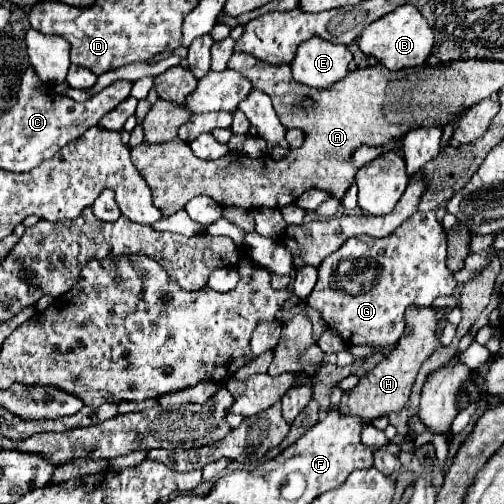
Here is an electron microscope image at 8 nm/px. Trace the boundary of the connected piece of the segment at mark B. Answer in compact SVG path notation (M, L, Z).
M406 3L404 7L398 7L396 11L380 17L376 23L364 27L356 43L364 55L376 57L378 63L388 67L390 71L400 71L406 67L418 67L430 57L434 45L434 33L428 21L422 17L422 13L414 5Z

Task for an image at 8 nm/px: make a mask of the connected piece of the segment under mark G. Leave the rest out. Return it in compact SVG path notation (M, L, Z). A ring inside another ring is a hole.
M416 211L412 217L408 217L408 219L406 219L392 235L388 235L388 237L384 237L384 239L372 239L372 237L366 237L366 235L362 235L362 237L352 237L352 239L348 239L348 241L344 243L344 247L340 247L340 251L334 251L332 255L328 255L328 259L324 259L322 267L318 269L318 283L316 283L314 291L310 293L310 297L308 297L306 301L308 301L310 307L314 307L314 309L322 315L322 319L328 323L328 327L330 327L332 331L338 331L338 333L342 335L342 339L344 339L348 345L374 345L374 347L384 345L384 347L388 347L388 345L394 345L394 343L400 339L400 335L404 333L404 329L406 329L406 309L408 309L410 305L416 305L416 307L430 307L436 297L440 297L440 295L452 295L452 293L454 293L456 281L454 281L452 273L450 273L448 267L446 267L446 255L448 255L448 253L446 253L446 231L444 231L444 227L436 221L434 211L428 211L428 213Z

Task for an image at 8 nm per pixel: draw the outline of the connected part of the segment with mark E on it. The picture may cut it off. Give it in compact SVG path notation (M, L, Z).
M310 39L300 45L290 67L298 83L314 89L328 89L350 73L350 61L352 53L348 47L324 43L324 39Z

